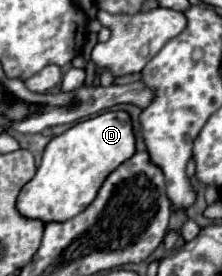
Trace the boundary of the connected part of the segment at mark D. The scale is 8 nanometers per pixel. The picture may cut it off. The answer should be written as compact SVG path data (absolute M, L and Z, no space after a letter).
M106 110L96 118L82 120L52 138L44 150L36 176L22 188L18 210L26 218L48 222L66 222L80 214L98 194L102 182L126 160L134 156L136 136L132 118L126 110Z

